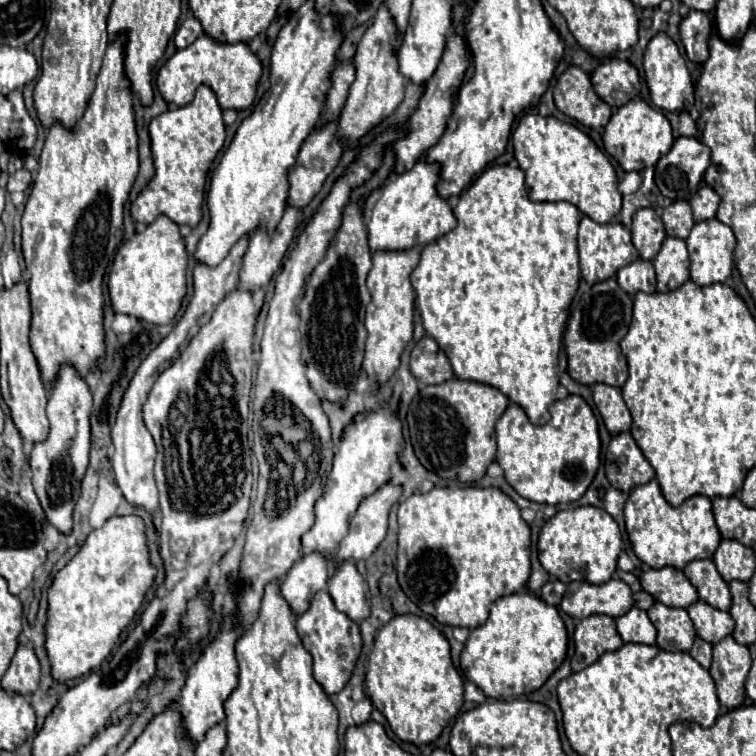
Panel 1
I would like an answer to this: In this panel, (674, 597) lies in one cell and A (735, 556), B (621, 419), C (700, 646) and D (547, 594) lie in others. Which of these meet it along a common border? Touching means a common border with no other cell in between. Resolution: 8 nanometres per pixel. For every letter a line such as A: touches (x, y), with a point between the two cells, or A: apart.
A: apart
B: apart
C: apart
D: apart

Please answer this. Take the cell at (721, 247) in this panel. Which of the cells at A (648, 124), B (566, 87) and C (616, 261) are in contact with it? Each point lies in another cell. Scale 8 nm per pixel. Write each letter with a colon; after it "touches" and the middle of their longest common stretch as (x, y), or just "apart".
A: apart
B: apart
C: apart

